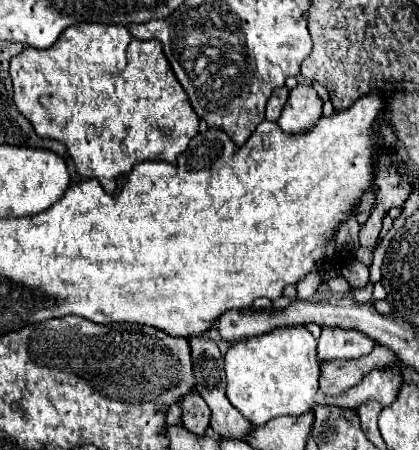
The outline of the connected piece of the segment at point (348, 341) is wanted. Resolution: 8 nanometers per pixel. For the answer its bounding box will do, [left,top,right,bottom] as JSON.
[318,326,376,362]

